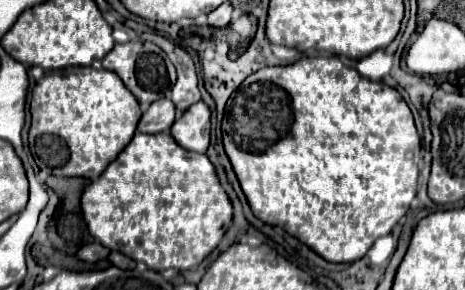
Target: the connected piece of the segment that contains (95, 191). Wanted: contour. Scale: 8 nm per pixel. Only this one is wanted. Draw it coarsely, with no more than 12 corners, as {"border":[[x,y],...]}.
{"border":[[136,132],[84,188],[90,236],[190,270],[232,204],[204,154]]}

